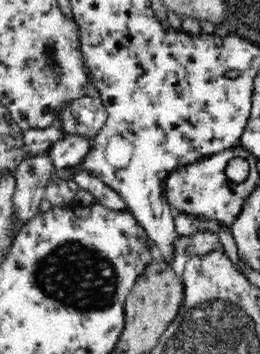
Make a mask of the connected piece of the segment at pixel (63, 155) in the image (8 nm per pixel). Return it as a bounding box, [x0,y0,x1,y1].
[50,134,94,170]

